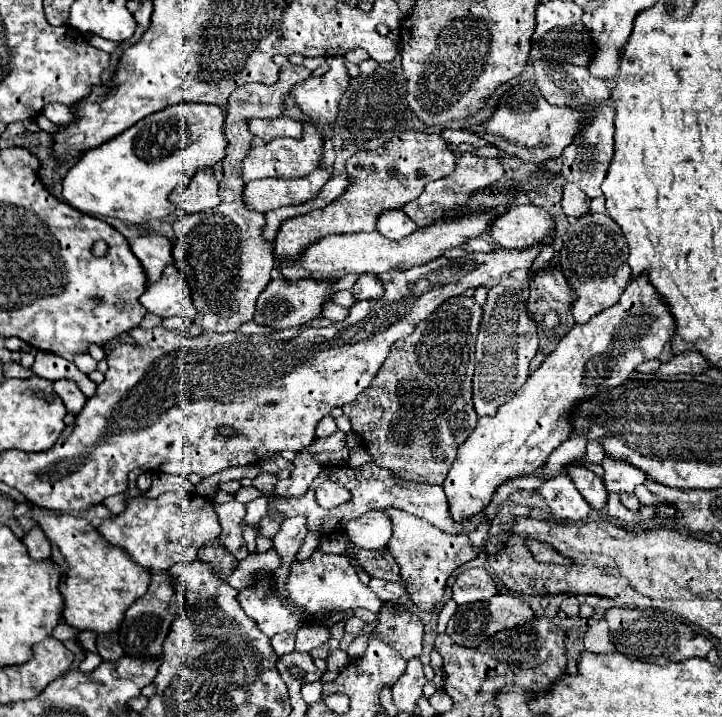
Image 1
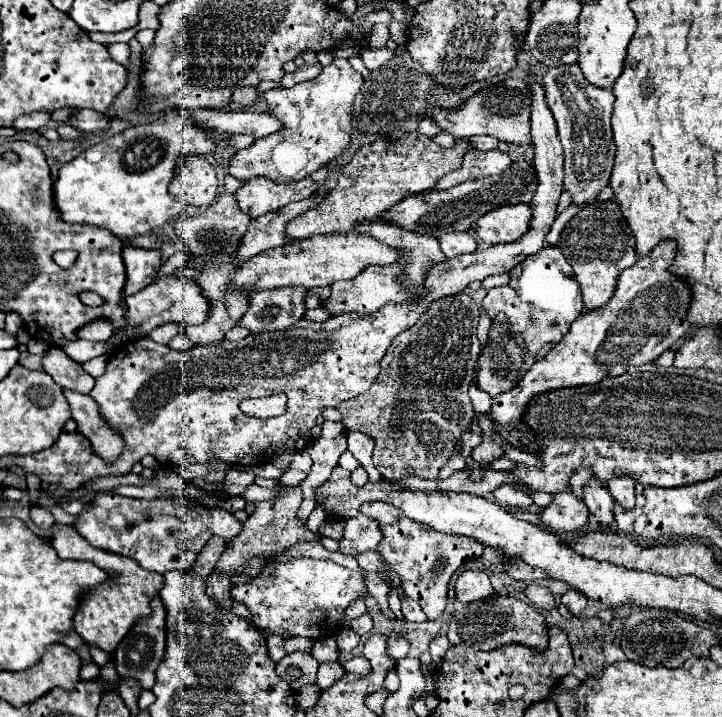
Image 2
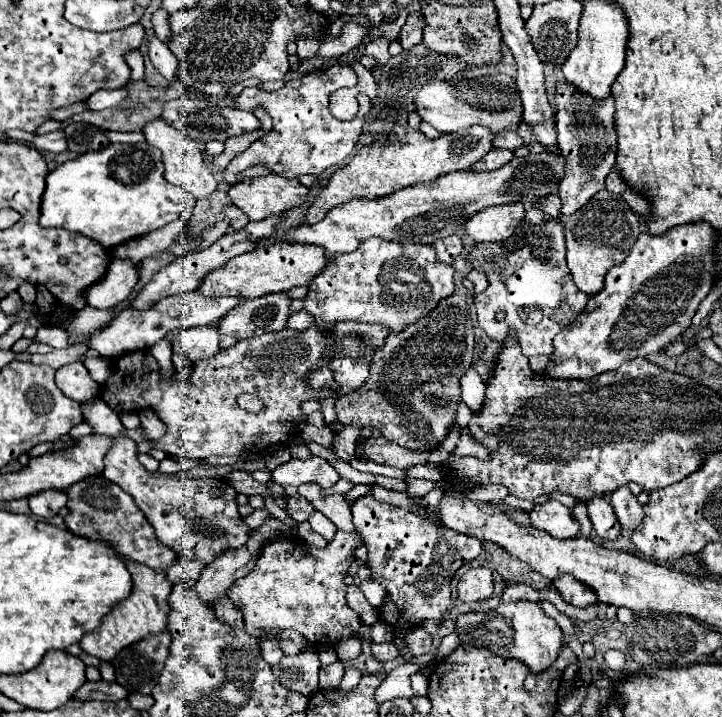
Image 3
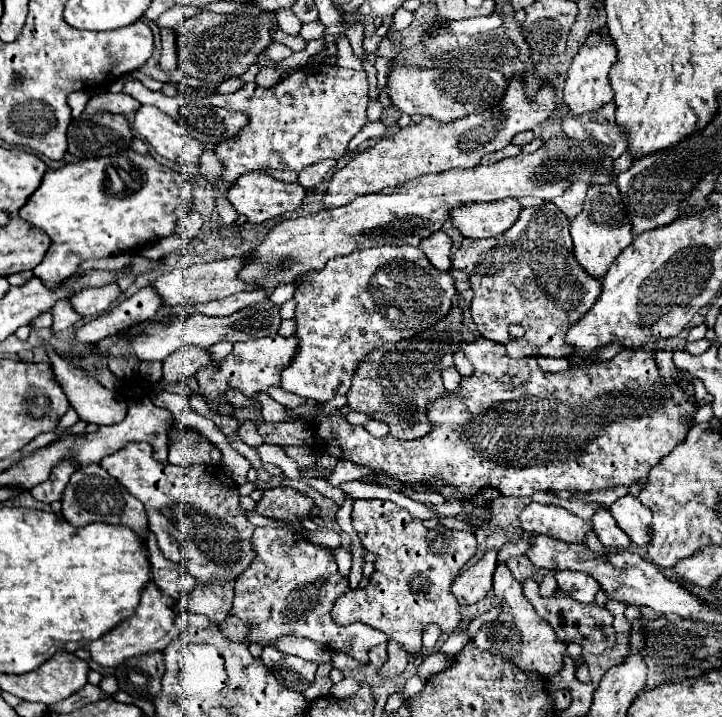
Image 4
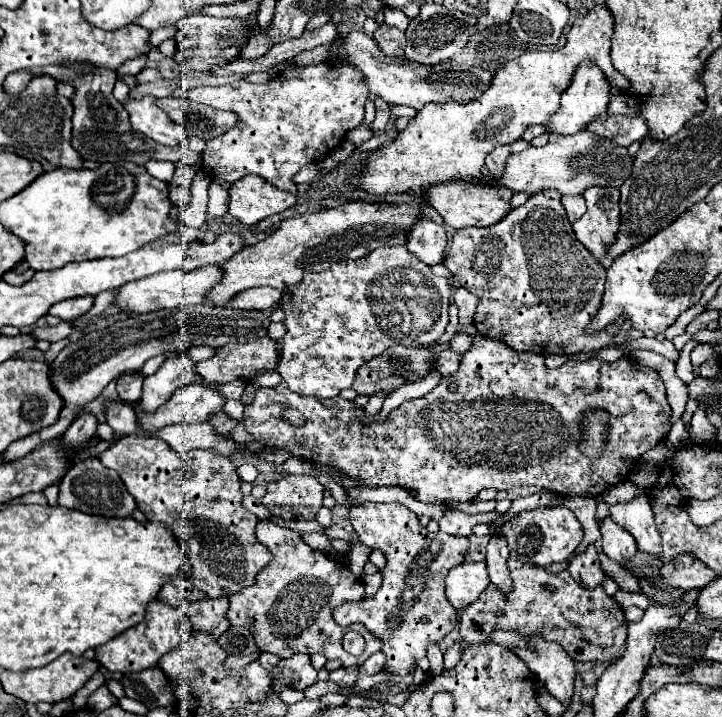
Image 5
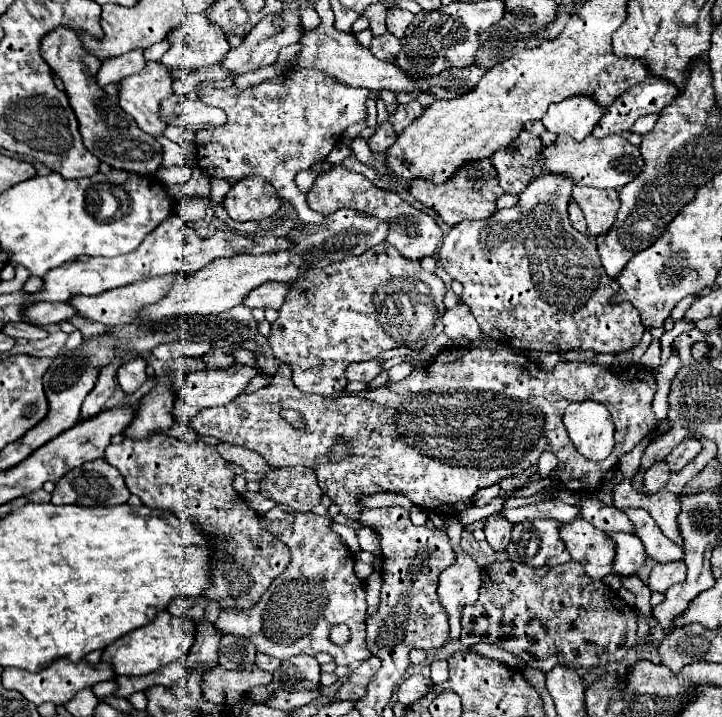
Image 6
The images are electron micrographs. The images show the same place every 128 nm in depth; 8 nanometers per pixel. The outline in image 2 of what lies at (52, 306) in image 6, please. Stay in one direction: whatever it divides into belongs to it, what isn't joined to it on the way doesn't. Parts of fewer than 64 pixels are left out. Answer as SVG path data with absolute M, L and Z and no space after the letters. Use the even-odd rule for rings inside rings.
M136 246L124 248L124 264L126 264L126 288L124 296L136 294L150 286L162 266L162 252L160 250L144 250Z

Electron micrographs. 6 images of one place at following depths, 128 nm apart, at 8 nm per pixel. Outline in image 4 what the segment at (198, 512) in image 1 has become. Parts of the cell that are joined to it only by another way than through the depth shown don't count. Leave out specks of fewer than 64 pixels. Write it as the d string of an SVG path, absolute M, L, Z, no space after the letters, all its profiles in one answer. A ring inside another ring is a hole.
M88 464L86 468L76 470L72 474L64 492L64 500L62 500L62 516L72 526L86 526L90 522L106 522L106 524L126 526L132 532L136 532L142 540L146 540L148 536L146 534L148 518L146 518L144 506L136 498L132 498L132 494L98 464ZM280 486L280 488L264 490L262 500L256 504L256 512L272 520L298 522L310 516L312 506L314 500L304 492L294 490L290 486Z

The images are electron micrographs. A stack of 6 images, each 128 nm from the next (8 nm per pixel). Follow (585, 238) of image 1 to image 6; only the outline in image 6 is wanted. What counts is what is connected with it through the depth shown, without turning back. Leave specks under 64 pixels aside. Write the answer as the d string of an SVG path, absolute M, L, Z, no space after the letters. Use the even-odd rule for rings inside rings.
M574 186L572 196L578 200L588 232L586 236L596 238L610 230L610 226L616 220L616 212L620 206L618 192L616 190L598 190L598 188L586 188L586 186Z

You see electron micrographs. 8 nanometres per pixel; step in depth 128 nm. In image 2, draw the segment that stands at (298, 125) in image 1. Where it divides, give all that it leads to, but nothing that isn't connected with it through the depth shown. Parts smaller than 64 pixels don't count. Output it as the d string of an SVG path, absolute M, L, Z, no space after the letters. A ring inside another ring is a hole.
M202 108L202 110L186 110L186 112L192 112L192 116L200 126L224 136L252 134L254 138L264 138L282 128L280 120L276 120L272 114L260 114L250 110L226 112L226 110Z

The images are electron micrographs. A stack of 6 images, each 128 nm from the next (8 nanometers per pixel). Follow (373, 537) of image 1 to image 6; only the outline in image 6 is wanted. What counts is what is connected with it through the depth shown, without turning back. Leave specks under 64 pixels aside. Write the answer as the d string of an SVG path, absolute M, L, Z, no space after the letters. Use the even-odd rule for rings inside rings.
M294 512L294 524L286 524L286 522L262 522L262 524L272 536L280 538L290 548L292 560L286 566L286 570L276 580L272 580L270 588L264 592L264 596L260 596L260 600L250 610L228 610L228 608L222 610L216 620L216 628L220 628L222 634L232 632L232 634L244 636L256 644L258 652L276 656L280 660L288 660L288 658L300 656L300 654L316 656L318 652L330 654L334 660L338 660L336 664L344 664L344 666L368 660L372 656L372 652L366 646L364 584L354 574L354 554L342 544L342 538L330 530L332 520L324 518L324 516L316 516L312 512L306 512L306 514ZM334 624L346 624L350 628L352 636L346 646L336 646L330 640L330 628Z

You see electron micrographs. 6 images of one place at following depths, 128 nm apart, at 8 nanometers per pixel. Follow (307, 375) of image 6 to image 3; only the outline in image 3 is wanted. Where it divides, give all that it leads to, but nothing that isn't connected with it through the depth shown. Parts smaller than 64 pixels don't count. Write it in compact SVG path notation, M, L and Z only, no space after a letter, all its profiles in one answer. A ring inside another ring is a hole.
M368 238L356 252L336 256L328 268L314 278L310 284L310 292L304 298L306 310L316 318L318 326L330 328L338 320L358 320L372 324L388 324L392 332L404 330L408 324L414 324L422 316L430 314L436 304L454 292L454 268L436 258L436 250L430 244L416 242L392 242L380 238ZM322 368L322 370L312 372L312 374L310 374L308 384L310 384L314 390L322 390L324 386L330 386L330 388L332 388L332 394L334 394L334 392L336 392L336 388L338 388L338 384L334 382L334 376L332 376L330 368ZM330 396L330 398L326 398L326 400L322 400L322 402L320 402L320 404L322 404L322 414L324 414L324 424L326 424L332 432L336 432L336 428L332 428L332 426L336 424L334 402L336 402L336 396Z

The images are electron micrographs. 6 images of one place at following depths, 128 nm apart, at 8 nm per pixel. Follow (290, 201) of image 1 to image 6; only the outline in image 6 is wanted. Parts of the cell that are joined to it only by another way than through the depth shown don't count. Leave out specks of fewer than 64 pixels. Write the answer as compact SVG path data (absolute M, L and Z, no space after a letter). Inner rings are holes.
M248 176L236 182L226 194L224 208L228 216L238 222L246 220L262 220L272 216L280 208L282 200L276 196L272 184L268 184L260 176Z

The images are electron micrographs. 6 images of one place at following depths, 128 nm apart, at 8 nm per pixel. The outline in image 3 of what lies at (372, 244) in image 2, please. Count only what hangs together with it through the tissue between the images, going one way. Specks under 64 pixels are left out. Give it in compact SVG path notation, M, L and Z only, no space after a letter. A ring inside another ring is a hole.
M274 242L270 246L258 248L254 252L248 252L244 256L236 256L230 260L230 264L216 268L210 272L200 290L204 296L216 298L216 296L236 296L242 300L258 298L264 294L274 292L288 292L296 286L310 286L314 276L318 276L330 260L324 254L324 248L320 246L308 246L308 244L296 244L296 242Z

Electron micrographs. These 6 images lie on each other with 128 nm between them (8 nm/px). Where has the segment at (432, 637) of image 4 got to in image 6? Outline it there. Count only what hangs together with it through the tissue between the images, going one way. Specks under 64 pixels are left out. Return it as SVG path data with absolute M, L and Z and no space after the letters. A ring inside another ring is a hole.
M434 660L430 664L432 670L432 682L434 684L442 684L448 680L448 662L446 660Z

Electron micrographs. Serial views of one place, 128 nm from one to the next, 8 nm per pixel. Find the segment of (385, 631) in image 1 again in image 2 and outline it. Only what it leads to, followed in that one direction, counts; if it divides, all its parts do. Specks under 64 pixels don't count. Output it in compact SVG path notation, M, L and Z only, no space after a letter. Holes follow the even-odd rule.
M396 634L396 636L388 636L388 654L396 660L400 658L406 658L408 656L408 650L410 650L410 642L406 636L402 634Z

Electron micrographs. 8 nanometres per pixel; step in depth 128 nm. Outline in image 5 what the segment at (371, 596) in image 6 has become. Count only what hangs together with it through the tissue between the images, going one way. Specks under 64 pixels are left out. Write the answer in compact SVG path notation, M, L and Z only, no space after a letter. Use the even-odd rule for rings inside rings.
M376 572L376 574L372 574L372 576L364 576L364 578L362 578L362 584L364 584L364 588L366 588L366 596L374 596L376 590L380 588L380 582L382 582L380 572Z

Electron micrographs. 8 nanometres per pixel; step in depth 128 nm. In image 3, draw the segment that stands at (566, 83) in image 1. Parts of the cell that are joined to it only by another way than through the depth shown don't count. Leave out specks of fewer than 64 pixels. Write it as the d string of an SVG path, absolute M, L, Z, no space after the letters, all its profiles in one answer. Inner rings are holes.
M566 80L556 82L556 130L560 154L566 158L564 178L560 182L562 214L574 214L596 192L604 190L604 180L616 162L616 130L614 130L614 100L592 100L584 92L576 92Z

